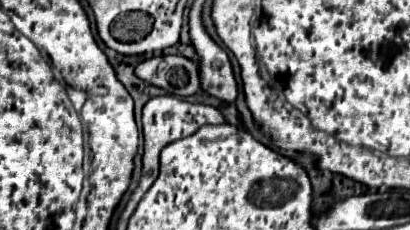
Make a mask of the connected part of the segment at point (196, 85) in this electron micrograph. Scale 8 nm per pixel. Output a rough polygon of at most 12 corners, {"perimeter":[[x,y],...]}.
{"perimeter":[[184,55],[136,67],[142,81],[178,97],[200,89],[200,67]]}

